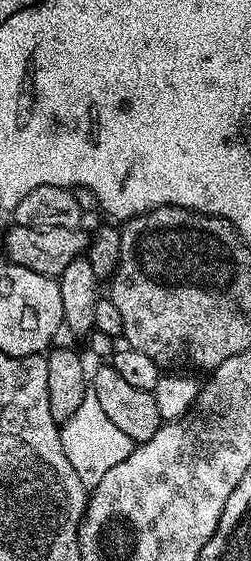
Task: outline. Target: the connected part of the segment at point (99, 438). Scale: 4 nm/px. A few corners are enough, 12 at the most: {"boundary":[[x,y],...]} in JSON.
{"boundary":[[91,389],[60,440],[86,489],[134,446]]}

